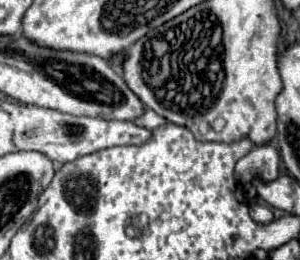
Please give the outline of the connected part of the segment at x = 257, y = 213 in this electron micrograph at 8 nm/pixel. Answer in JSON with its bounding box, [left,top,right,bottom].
[249,203,273,225]

